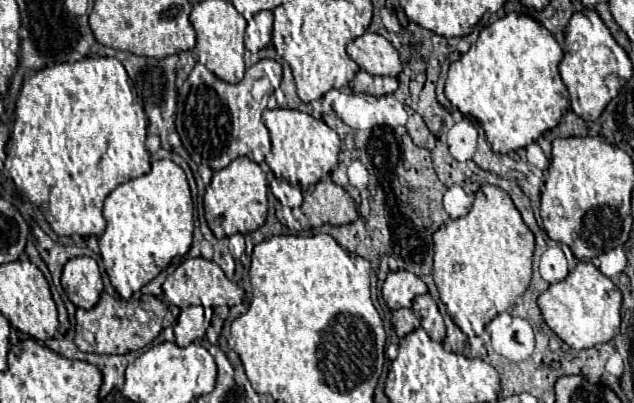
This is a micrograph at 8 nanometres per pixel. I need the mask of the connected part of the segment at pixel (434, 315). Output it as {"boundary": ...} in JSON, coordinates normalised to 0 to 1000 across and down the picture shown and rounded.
{"boundary":[[[661,732],[651,747],[651,772],[664,797],[664,811],[677,826],[683,846],[699,846],[702,841],[702,801],[699,787],[689,767],[689,752],[680,742],[680,732]]]}

